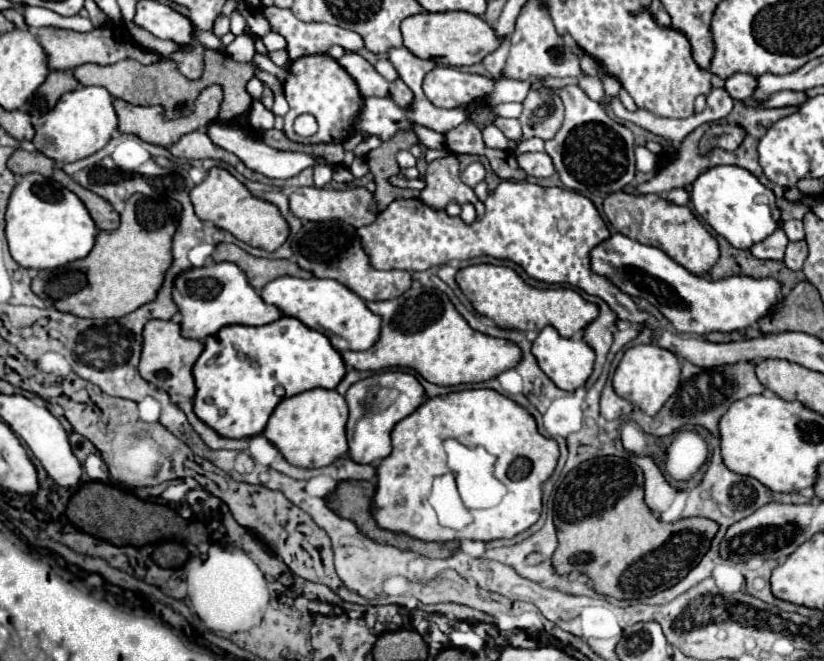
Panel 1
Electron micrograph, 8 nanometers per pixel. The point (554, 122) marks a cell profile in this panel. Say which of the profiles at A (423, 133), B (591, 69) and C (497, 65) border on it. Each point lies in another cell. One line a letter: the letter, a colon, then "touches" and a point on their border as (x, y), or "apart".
A: apart
B: apart
C: apart

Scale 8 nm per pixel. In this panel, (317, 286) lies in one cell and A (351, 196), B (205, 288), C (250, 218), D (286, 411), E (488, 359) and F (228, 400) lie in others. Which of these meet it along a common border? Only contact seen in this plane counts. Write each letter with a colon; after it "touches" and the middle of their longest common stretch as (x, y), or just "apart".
A: apart
B: touches (269, 303)
C: apart
D: apart
E: touches (377, 336)
F: touches (314, 329)

